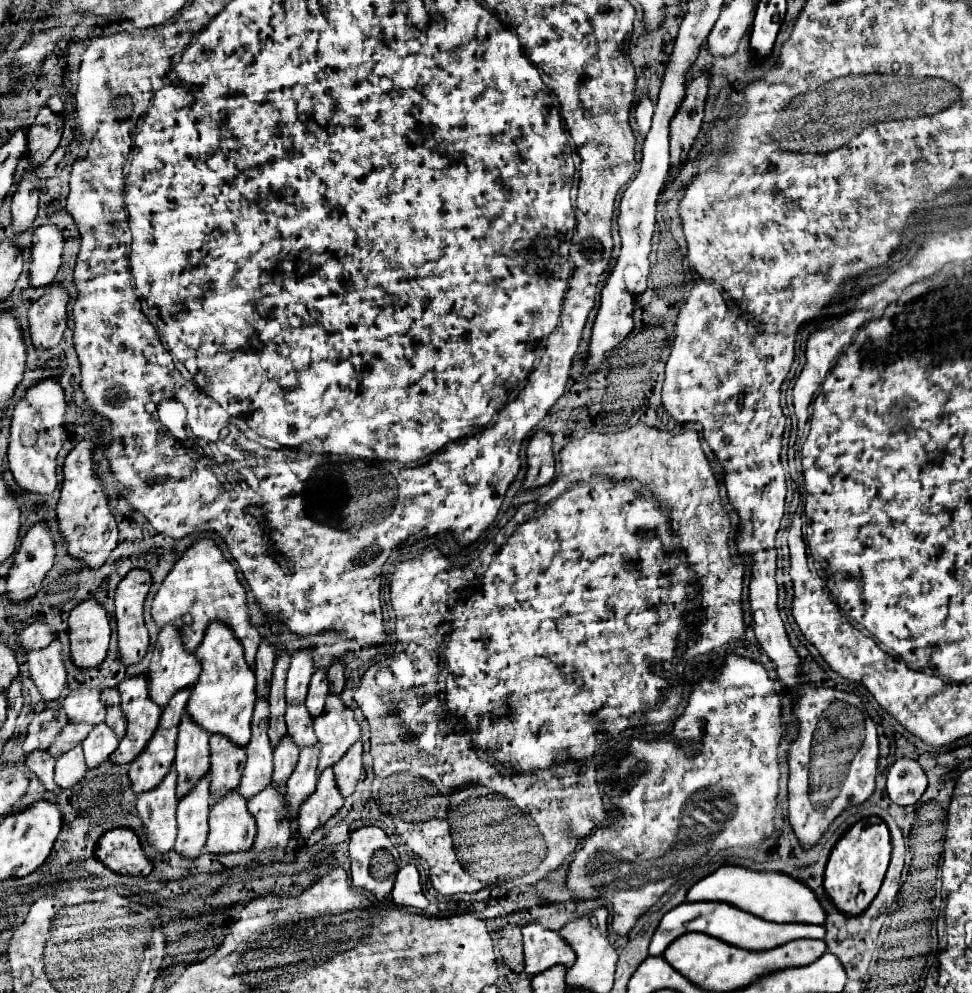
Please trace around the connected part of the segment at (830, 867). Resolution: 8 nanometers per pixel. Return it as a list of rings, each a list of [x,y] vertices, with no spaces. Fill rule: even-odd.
[[[879,816],[861,818],[833,846],[825,868],[825,888],[835,906],[845,914],[861,914],[877,896],[891,856],[889,828]]]

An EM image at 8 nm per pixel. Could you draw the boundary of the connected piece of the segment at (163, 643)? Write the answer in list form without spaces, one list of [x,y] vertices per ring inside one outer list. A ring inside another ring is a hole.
[[[173,624],[163,626],[159,632],[159,638],[157,638],[157,644],[153,648],[153,660],[151,660],[151,666],[147,672],[149,686],[151,686],[149,688],[151,700],[163,708],[177,690],[191,688],[197,682],[199,674],[201,674],[199,658],[183,646],[183,638],[181,638],[179,628],[173,628]]]

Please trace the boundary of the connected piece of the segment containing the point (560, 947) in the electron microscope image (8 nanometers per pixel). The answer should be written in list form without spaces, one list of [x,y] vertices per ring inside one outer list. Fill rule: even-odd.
[[[533,922],[523,926],[521,932],[525,946],[525,972],[529,976],[535,976],[555,964],[563,964],[565,968],[573,966],[575,952],[555,930]]]

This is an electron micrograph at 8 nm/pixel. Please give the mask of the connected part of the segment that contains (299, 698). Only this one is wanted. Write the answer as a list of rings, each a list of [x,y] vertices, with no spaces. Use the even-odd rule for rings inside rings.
[[[299,648],[291,656],[291,666],[287,672],[287,702],[303,702],[307,696],[309,678],[313,674],[313,650]]]

